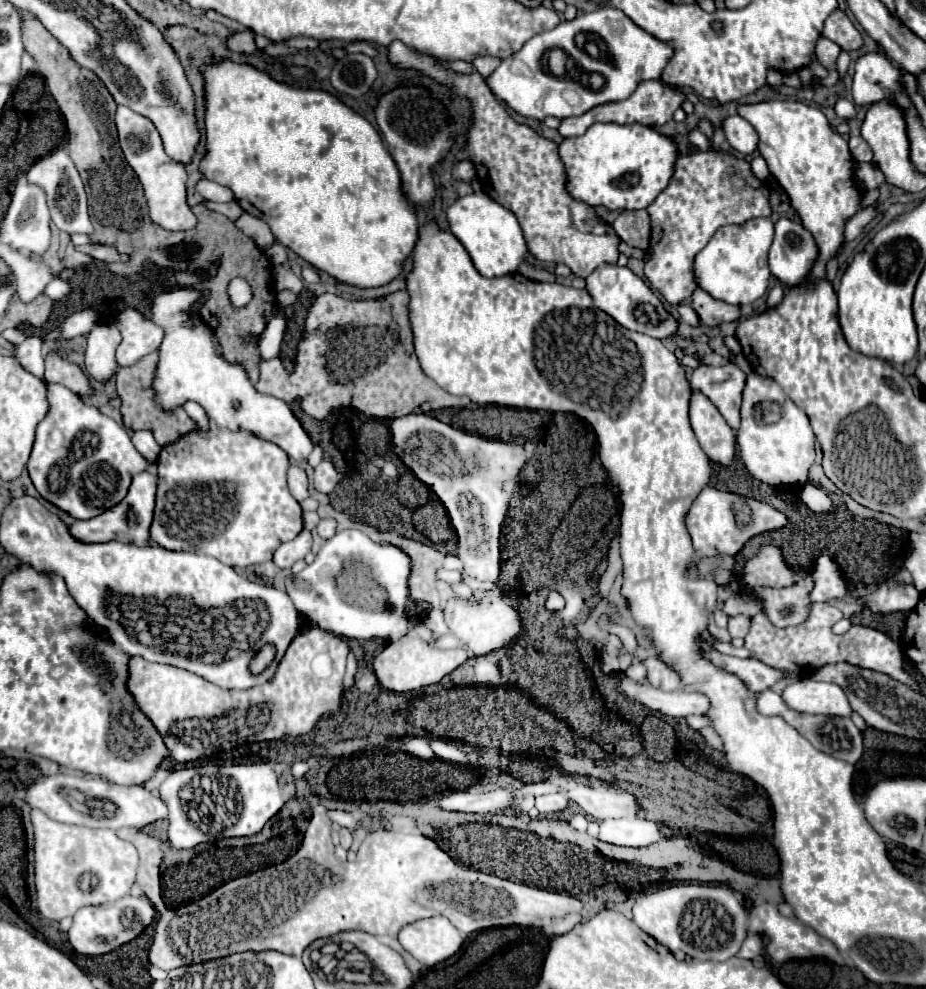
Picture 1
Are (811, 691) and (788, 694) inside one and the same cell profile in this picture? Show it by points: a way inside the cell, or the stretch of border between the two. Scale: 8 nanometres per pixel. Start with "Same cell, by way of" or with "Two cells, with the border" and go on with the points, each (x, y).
Same cell, by way of (799, 694)

